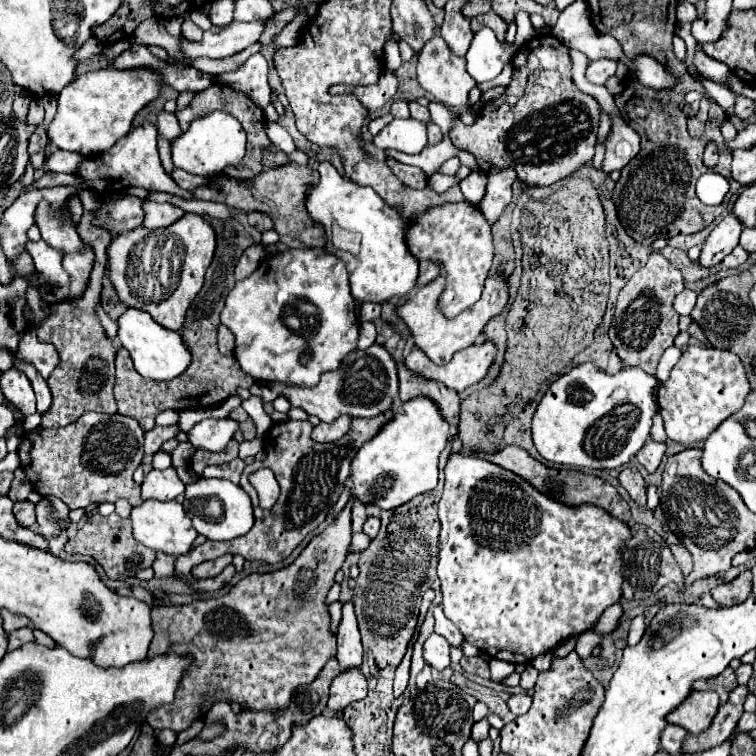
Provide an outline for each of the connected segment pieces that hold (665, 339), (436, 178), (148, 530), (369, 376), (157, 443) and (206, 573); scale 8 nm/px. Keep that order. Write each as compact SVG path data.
M653 252L647 264L623 286L617 296L609 340L625 366L639 366L647 374L655 374L661 354L673 346L679 334L679 314L673 308L673 300L683 288L681 272L657 252Z
M461 165L454 176L434 173L428 178L428 185L437 193L441 194L455 184L458 184L466 178L471 172L471 169Z
M145 500L141 506L135 506L129 514L129 520L133 524L133 536L139 540L143 546L153 548L157 552L167 552L167 554L187 554L191 550L193 540L197 538L195 528L191 526L191 520L187 518L183 506L177 500L161 502L161 500Z
M373 344L363 352L353 350L343 360L339 370L325 372L317 386L297 388L293 384L281 384L281 382L263 382L263 384L255 382L249 390L253 396L259 396L263 402L273 402L277 396L285 396L291 406L301 408L307 414L313 414L327 424L331 424L343 414L351 418L371 418L391 408L391 400L397 394L397 366L391 354L383 346Z
M173 426L151 428L149 432L145 432L145 454L155 454L161 448L161 444L169 438L175 438L175 434L177 434L177 428Z
M225 554L225 556L219 556L217 560L211 560L211 562L203 562L199 566L193 568L191 576L193 578L213 578L213 576L219 576L223 572L225 566L229 566L233 560L231 554Z

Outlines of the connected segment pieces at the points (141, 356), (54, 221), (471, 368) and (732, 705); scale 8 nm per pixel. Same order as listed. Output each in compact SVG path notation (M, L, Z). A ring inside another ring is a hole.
M129 308L119 318L119 340L129 350L133 366L143 378L173 380L179 374L183 374L191 364L191 352L183 344L181 334L173 330L165 330L151 316L147 316L147 312L139 312L135 308Z
M41 200L35 212L35 224L39 226L41 238L55 250L65 252L63 268L71 276L71 290L79 298L89 282L91 262L93 262L93 248L83 244L77 230L69 226L63 218L67 204L53 208L47 200Z
M483 342L479 346L459 350L451 362L437 366L431 364L431 360L427 360L427 356L423 356L423 352L415 348L405 356L405 366L425 380L437 380L443 382L449 390L463 392L471 384L483 380L493 362L493 356L495 346L491 342Z
M737 686L731 692L727 704L723 704L719 708L719 712L715 714L711 726L705 732L701 732L701 734L687 734L687 738L683 740L683 746L681 746L681 754L705 752L709 748L719 746L721 742L725 742L733 734L735 724L737 724L737 720L743 714L743 702L745 702L747 694L749 694L747 686Z

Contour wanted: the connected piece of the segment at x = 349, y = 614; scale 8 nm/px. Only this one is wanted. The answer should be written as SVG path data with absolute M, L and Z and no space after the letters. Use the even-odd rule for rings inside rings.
M345 602L343 604L343 618L341 618L339 632L337 632L337 660L339 660L341 672L351 670L351 668L359 668L361 658L363 658L361 634L357 628L353 604Z

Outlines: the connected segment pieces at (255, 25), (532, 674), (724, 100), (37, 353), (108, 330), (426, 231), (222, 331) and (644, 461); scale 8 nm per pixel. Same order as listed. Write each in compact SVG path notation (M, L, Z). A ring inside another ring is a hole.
M231 22L229 26L211 26L205 34L203 40L199 44L189 44L187 40L181 40L183 50L189 58L199 58L199 56L207 56L207 58L225 58L225 56L233 56L241 50L245 50L247 46L259 42L261 34L265 30L265 22Z
M529 664L527 670L521 674L521 682L519 682L519 686L521 686L523 690L531 690L533 684L535 684L535 680L537 680L537 674L539 674L539 672Z
M689 67L688 71L702 84L705 92L707 92L707 94L709 94L709 96L711 96L711 98L725 110L725 114L731 116L731 114L733 114L733 106L735 106L735 94L729 92L725 86L719 86L719 84L705 80L695 67Z
M27 328L25 336L19 340L19 346L17 346L15 356L17 356L17 360L21 360L21 362L33 364L35 370L37 370L45 380L51 376L51 372L53 372L55 366L59 364L55 348L51 348L49 344L39 342L33 328Z
M101 304L97 306L97 316L99 316L99 322L101 322L101 326L105 328L105 334L107 334L107 338L109 340L115 340L117 338L117 322L113 322L105 312L103 312L103 308L101 308Z
M447 202L433 206L407 224L405 242L417 260L431 260L441 266L439 274L447 278L447 286L439 296L439 308L443 316L455 318L459 312L479 300L495 252L491 224L485 220L477 206L467 202Z
M219 326L217 328L217 344L219 344L219 352L225 354L225 356L231 356L233 354L233 336L231 336L231 330L227 326Z
M647 440L647 444L637 452L637 462L641 466L647 468L647 472L655 472L661 464L661 458L665 454L665 444L663 442L653 442L653 440Z

